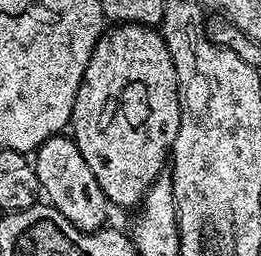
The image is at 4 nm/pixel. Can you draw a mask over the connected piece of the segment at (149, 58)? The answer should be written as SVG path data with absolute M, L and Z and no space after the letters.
M144 23L110 26L95 45L91 61L87 61L73 106L71 138L79 153L83 153L83 161L87 161L91 173L95 173L99 189L103 189L114 208L136 208L149 187L166 170L173 142L179 133L180 120L181 94L177 91L177 74L160 30Z

